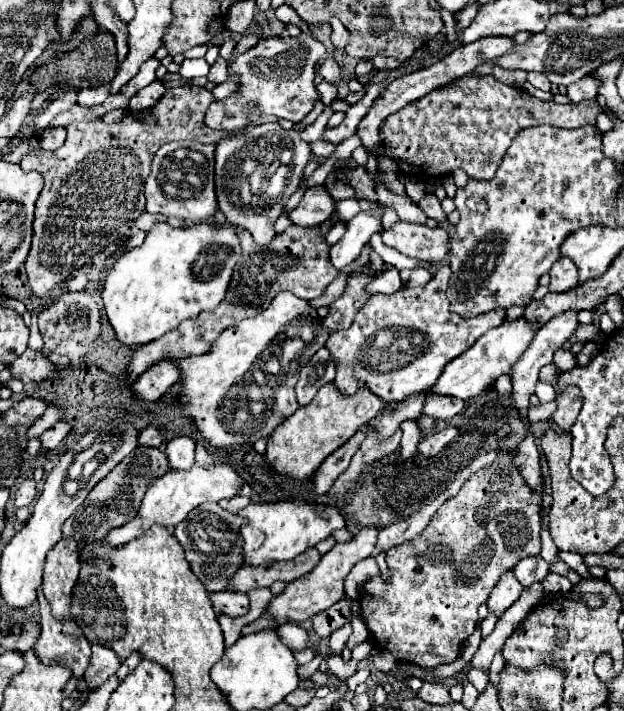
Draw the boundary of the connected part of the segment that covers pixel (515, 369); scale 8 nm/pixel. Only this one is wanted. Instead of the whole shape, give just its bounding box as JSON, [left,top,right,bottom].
[510,312,578,416]

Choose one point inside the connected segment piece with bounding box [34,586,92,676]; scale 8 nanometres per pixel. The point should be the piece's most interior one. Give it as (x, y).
(61, 641)

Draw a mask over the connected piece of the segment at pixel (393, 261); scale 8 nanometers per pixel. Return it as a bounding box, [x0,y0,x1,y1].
[370,234,430,270]

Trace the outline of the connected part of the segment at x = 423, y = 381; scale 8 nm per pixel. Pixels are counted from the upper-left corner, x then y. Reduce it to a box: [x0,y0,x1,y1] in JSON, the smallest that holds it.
[326,264,506,400]

